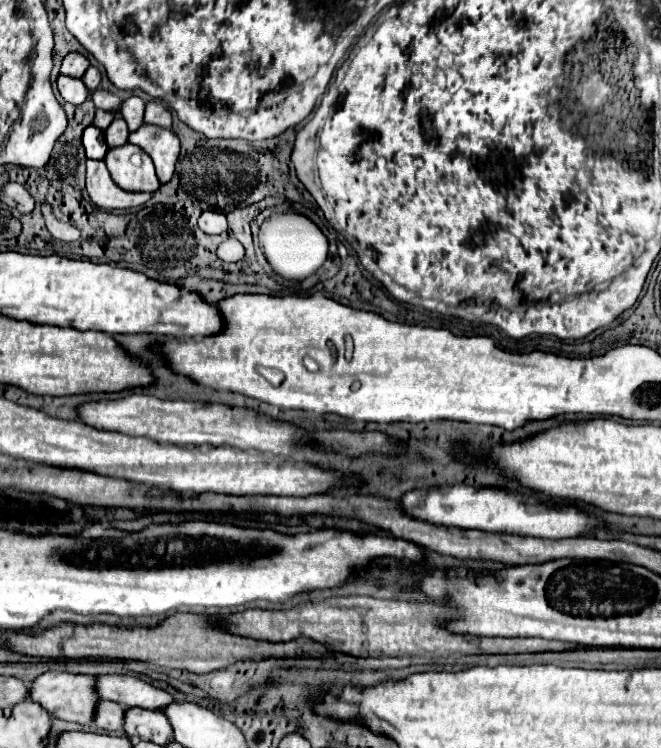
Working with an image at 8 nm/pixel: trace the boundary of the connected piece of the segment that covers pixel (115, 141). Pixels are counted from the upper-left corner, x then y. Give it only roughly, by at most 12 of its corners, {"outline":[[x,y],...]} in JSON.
{"outline":[[122,118],[104,132],[110,148],[118,148],[128,142],[128,126]]}

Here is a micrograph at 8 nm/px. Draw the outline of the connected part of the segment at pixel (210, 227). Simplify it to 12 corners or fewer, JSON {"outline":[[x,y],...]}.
{"outline":[[206,210],[198,218],[198,226],[206,234],[224,234],[226,216]]}

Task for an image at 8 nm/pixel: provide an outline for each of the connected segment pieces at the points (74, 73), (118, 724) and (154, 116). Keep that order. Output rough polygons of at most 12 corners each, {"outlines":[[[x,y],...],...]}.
{"outlines":[[[72,52],[64,58],[60,72],[70,78],[82,78],[90,62]],[[100,700],[92,726],[124,730],[122,704]],[[158,102],[146,104],[144,122],[168,130],[172,116]]]}

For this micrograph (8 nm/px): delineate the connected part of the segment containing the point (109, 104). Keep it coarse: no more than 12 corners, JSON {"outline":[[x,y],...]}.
{"outline":[[94,90],[96,108],[118,114],[122,98],[106,92]]}

